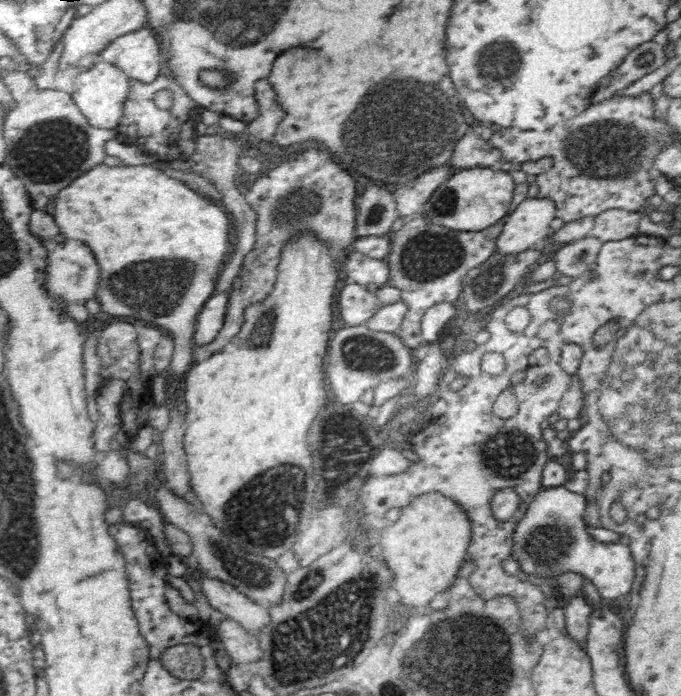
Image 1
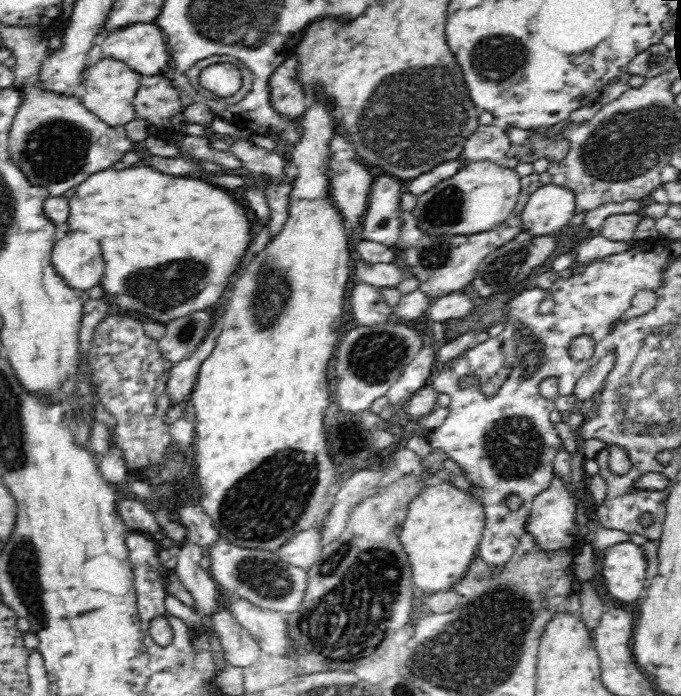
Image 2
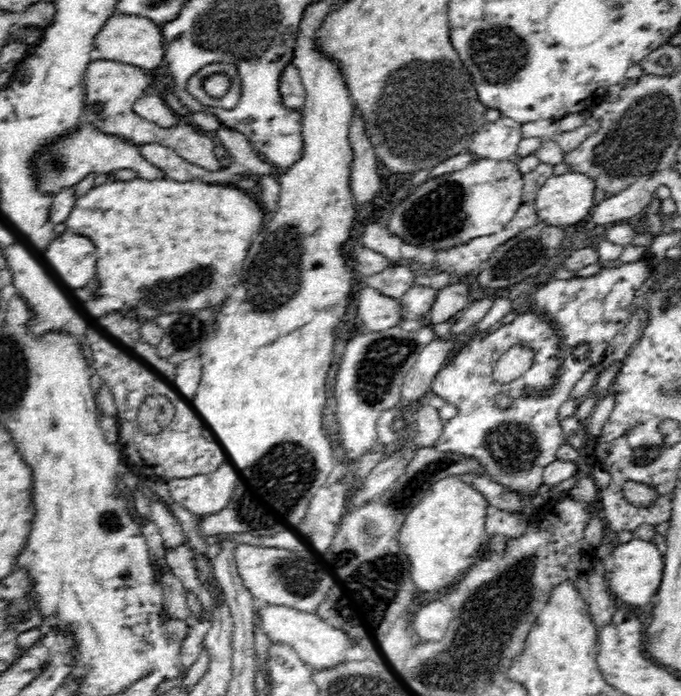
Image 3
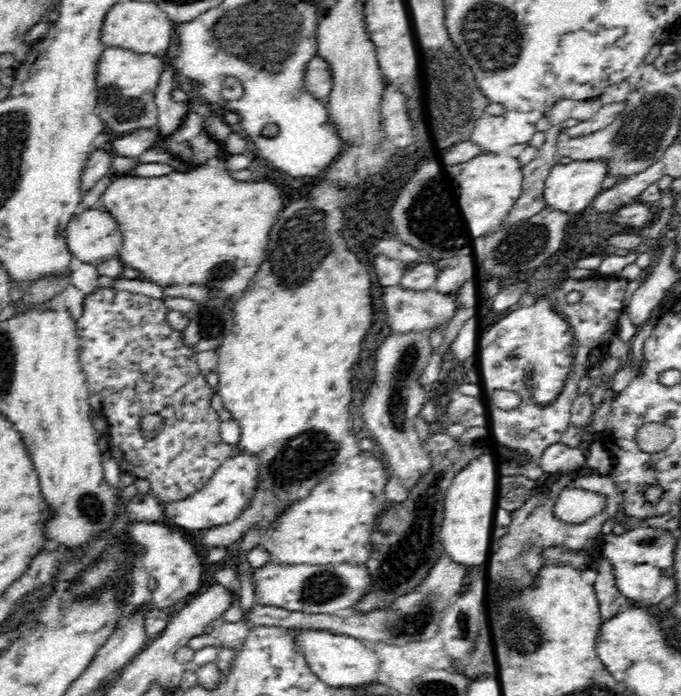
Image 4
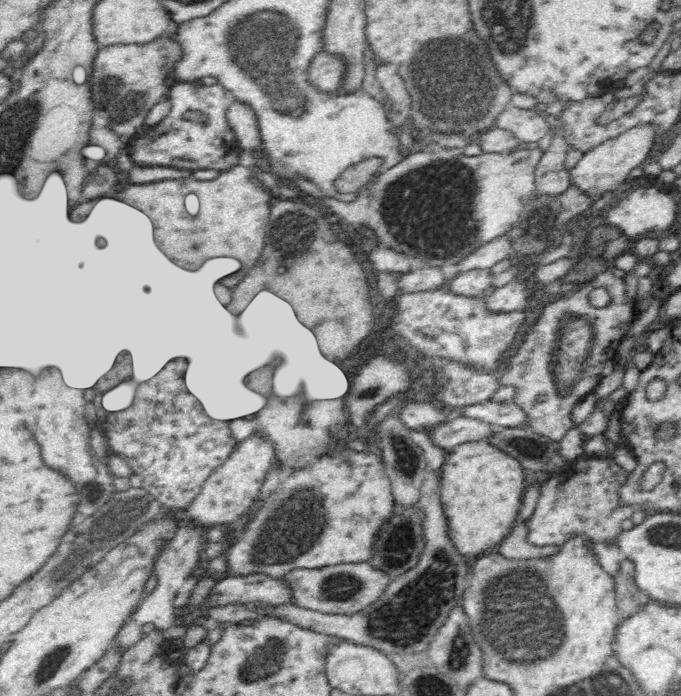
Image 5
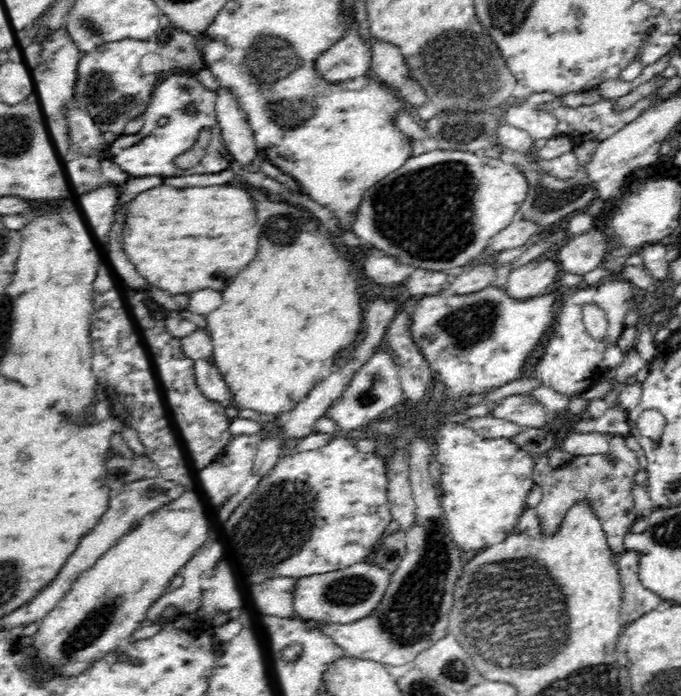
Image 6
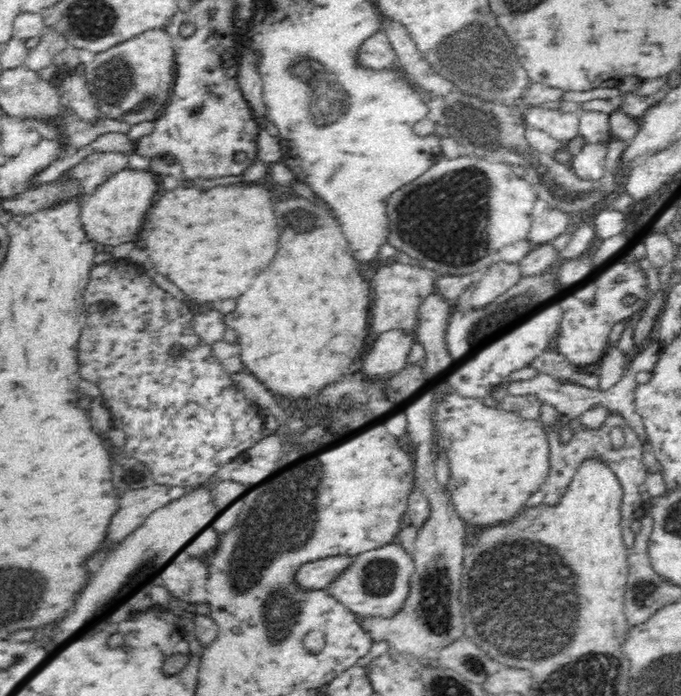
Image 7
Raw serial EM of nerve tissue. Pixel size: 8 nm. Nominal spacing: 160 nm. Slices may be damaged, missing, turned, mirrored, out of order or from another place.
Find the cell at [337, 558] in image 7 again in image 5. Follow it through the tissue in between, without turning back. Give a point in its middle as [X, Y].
[275, 592]

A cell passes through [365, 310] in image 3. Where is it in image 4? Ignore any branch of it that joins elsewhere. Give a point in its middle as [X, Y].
[409, 311]

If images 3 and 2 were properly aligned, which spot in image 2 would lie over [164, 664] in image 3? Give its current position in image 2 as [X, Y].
[157, 670]

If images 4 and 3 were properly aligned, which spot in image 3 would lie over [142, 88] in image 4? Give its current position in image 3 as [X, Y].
[132, 94]

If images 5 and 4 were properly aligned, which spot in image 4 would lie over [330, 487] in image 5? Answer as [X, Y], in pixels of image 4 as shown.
[338, 486]

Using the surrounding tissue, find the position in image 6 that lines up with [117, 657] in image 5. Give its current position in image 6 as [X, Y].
[131, 651]

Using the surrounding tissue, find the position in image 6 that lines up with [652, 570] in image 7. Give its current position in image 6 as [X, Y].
[652, 576]

